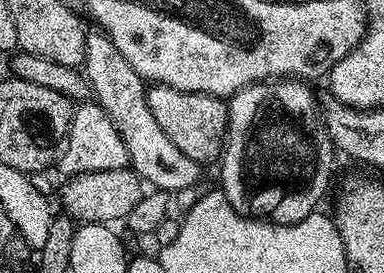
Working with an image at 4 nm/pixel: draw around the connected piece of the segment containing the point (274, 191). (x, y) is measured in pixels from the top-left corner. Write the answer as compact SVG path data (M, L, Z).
M278 78L266 80L260 84L252 84L243 90L239 90L234 96L228 97L227 107L229 110L229 122L225 129L225 139L223 141L223 155L220 157L221 164L221 184L220 191L224 192L227 202L241 216L252 216L262 220L271 220L275 224L294 224L303 218L307 218L318 207L317 204L325 196L325 191L329 188L329 179L333 176L333 156L335 149L331 138L325 129L325 122L321 119L318 93L313 93L308 83L296 78Z

